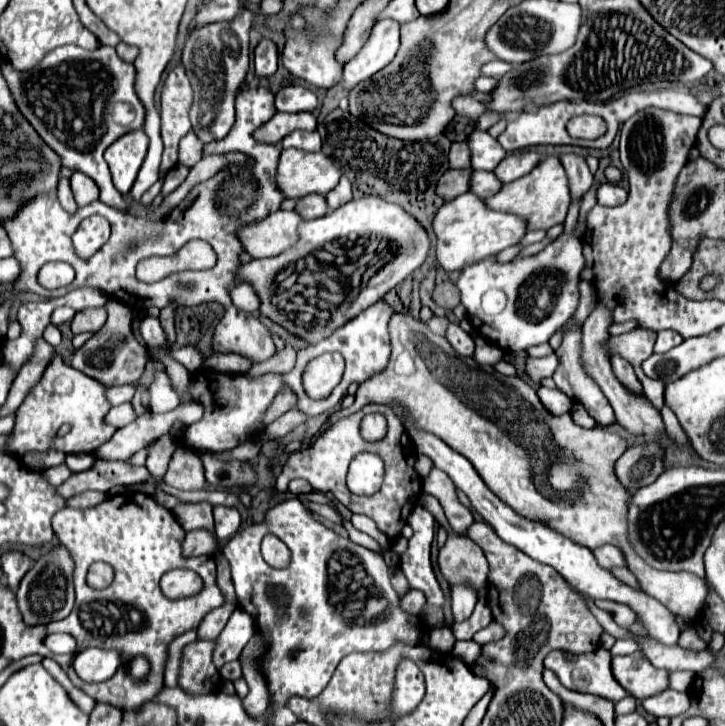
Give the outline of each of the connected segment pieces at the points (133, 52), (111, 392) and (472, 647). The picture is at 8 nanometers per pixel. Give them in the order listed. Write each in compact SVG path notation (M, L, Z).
M120 42L120 44L116 46L116 52L120 54L120 58L122 58L124 62L134 62L136 56L138 56L138 48L136 48L136 46L130 46L130 44L124 44L124 42Z
M112 386L106 390L110 406L122 404L122 402L130 402L134 396L134 386Z
M456 640L454 644L454 656L462 662L474 662L480 656L480 646L474 640Z

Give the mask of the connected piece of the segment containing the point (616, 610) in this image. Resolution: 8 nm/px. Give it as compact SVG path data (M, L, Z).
M600 600L600 602L596 602L596 606L602 608L602 610L606 610L606 612L610 612L612 618L614 618L614 622L616 622L618 626L626 628L626 630L632 626L632 622L636 622L636 614L632 614L632 610L630 610L628 606L624 606L624 604Z

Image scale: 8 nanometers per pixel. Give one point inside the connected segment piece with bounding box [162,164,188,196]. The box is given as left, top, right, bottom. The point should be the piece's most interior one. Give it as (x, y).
(178, 175)

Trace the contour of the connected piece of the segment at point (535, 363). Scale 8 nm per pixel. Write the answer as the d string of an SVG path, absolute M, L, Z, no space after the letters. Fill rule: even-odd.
M550 354L550 356L544 356L544 358L526 358L526 366L524 366L524 372L526 376L540 386L542 378L550 378L554 374L558 366L558 358L556 354Z

